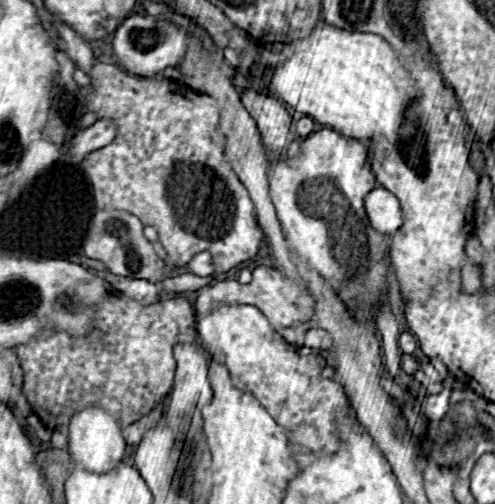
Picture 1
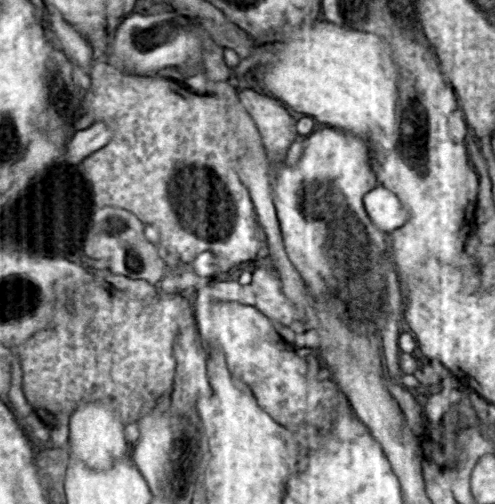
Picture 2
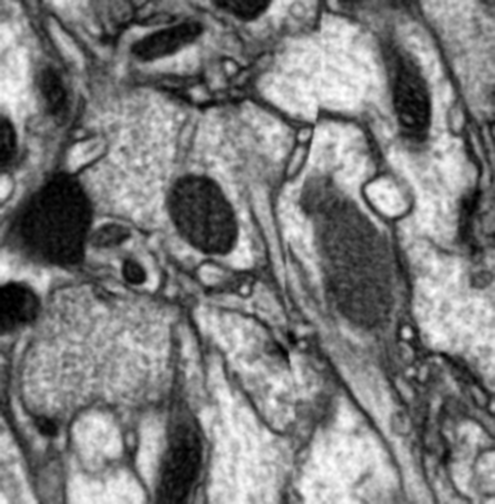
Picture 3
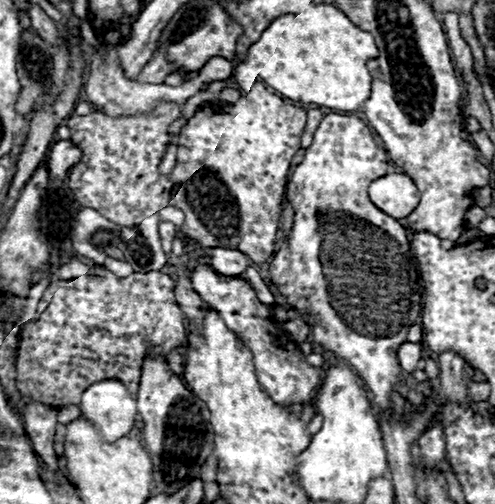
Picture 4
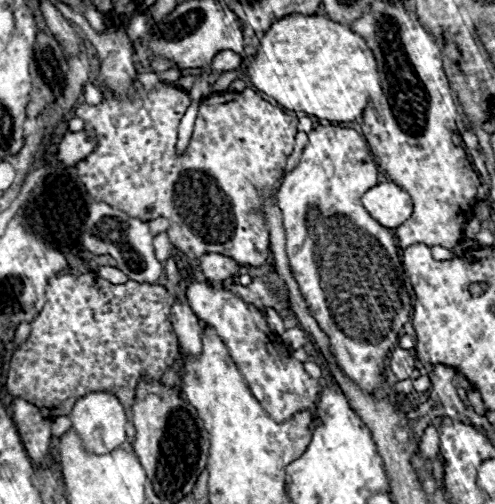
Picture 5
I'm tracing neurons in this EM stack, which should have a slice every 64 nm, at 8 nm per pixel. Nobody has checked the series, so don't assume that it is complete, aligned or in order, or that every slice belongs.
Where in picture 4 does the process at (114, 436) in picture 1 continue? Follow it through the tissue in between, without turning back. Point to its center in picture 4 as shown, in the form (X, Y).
(112, 409)

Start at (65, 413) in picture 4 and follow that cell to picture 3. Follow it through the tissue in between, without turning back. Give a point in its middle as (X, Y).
(60, 440)

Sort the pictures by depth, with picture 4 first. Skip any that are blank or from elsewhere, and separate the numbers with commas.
4, 5, 3, 2, 1

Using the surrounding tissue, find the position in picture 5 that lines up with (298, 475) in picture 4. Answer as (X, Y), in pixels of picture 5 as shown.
(290, 482)

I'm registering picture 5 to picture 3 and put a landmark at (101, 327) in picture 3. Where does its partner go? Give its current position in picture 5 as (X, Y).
(102, 317)

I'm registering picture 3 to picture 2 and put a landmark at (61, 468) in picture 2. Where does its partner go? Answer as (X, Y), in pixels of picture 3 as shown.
(60, 478)

